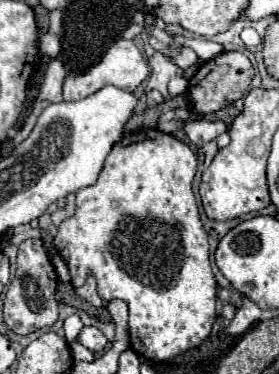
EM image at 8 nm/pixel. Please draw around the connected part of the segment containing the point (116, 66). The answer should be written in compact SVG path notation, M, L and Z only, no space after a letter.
M118 39L110 45L108 53L90 69L86 69L84 73L68 73L66 81L64 81L64 99L66 101L78 101L84 99L88 95L92 95L94 91L102 89L104 85L114 85L120 87L124 91L134 91L146 77L150 75L150 67L146 63L146 59L140 55L138 47L134 45L134 41L128 39Z

